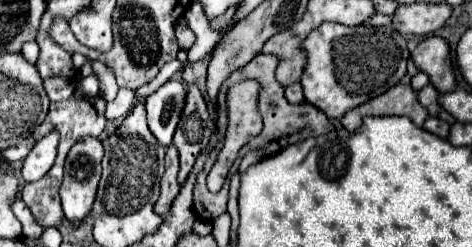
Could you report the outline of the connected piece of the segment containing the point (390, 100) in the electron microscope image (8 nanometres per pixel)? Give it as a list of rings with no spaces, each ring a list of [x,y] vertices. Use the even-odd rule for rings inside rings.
[[[395,84],[395,88],[389,88],[385,94],[353,108],[347,112],[341,122],[343,126],[353,132],[361,126],[361,120],[365,116],[409,116],[417,126],[423,126],[427,114],[427,108],[423,108],[417,100],[417,92],[409,84]]]

